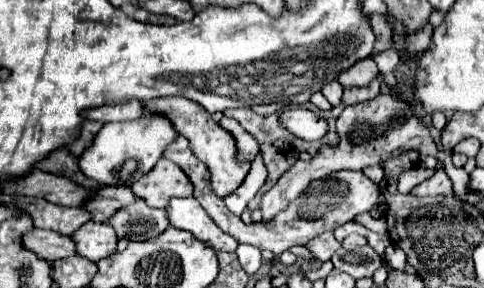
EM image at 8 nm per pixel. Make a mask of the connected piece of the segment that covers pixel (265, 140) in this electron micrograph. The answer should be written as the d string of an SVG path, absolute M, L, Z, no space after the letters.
M229 109L229 111L225 111L225 117L231 117L231 119L239 121L241 127L257 139L257 143L259 143L259 147L261 147L261 153L263 153L263 163L265 163L265 167L267 167L267 171L269 171L265 184L258 191L255 198L251 200L251 203L248 204L248 208L251 211L260 207L263 193L265 193L267 189L271 189L277 181L279 181L279 177L299 159L299 157L293 157L293 155L299 155L299 153L305 151L305 149L307 149L307 153L315 155L315 153L323 147L321 141L311 141L311 143L299 141L299 149L297 149L297 143L291 139L291 133L285 131L285 129L279 125L279 121L277 121L279 113L275 113L275 115L257 115L255 111L249 111L249 109Z

